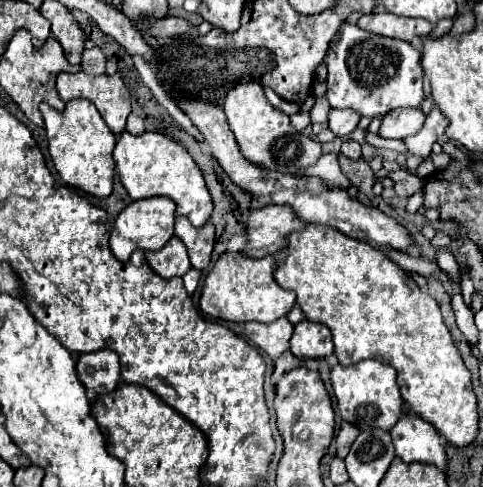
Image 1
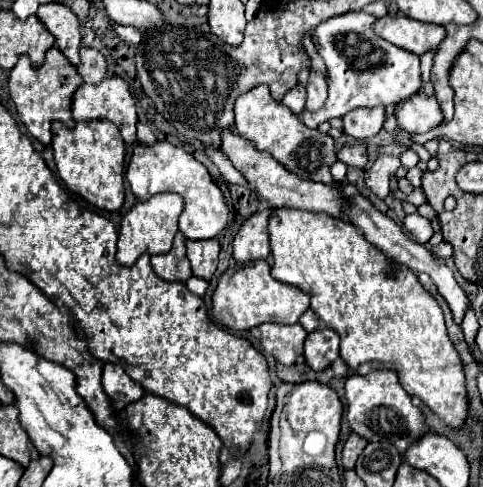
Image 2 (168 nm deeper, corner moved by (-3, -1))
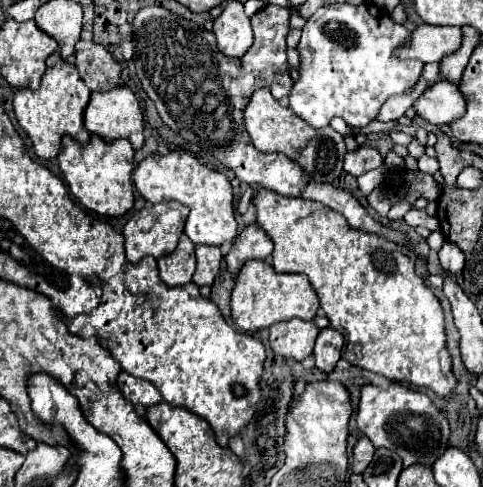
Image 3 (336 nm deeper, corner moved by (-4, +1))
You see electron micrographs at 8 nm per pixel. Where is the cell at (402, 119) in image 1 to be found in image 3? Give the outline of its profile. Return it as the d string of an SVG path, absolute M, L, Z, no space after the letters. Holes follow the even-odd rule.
M446 80L430 86L416 102L416 114L426 118L432 124L452 124L456 118L462 118L466 112L466 100L458 84Z

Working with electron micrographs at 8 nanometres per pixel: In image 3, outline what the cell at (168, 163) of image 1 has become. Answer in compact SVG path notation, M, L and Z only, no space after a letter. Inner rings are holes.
M170 152L166 156L154 154L138 164L134 170L134 186L136 190L150 202L166 202L176 200L190 208L186 236L194 244L222 246L224 242L234 242L238 236L238 222L234 218L234 196L228 178L208 166L200 164L190 152Z

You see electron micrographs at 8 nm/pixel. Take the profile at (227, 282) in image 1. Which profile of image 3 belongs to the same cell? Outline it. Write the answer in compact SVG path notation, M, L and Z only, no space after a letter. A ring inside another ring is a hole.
M248 260L242 266L232 290L232 320L244 332L270 328L276 322L286 322L292 318L314 320L318 308L318 296L304 274L278 274L264 260Z

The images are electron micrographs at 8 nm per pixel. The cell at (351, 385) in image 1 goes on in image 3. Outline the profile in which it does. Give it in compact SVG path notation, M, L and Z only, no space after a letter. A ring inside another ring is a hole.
M392 382L388 388L380 388L374 384L364 386L356 422L376 448L390 448L398 452L404 468L412 464L432 466L434 460L438 460L438 456L442 456L442 452L450 446L448 418L432 404L426 394L396 382Z

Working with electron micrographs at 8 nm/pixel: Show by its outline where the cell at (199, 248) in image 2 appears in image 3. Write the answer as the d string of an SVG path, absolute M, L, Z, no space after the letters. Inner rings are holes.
M208 245L195 247L196 272L192 276L192 282L196 286L212 286L222 260L220 248L210 248Z

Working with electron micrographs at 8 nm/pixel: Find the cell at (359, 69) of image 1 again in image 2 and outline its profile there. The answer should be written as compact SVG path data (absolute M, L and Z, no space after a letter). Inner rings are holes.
M349 12L349 14L329 18L317 26L317 30L313 34L313 42L315 42L319 54L323 56L327 72L329 72L329 98L327 98L323 110L313 112L313 114L309 110L301 112L303 124L307 128L317 128L321 122L343 116L345 112L349 112L353 108L375 108L375 106L399 104L421 90L423 82L421 82L421 70L419 70L419 56L409 54L407 50L397 50L397 46L379 38L371 30L373 22L375 22L375 16L369 16L365 12Z

